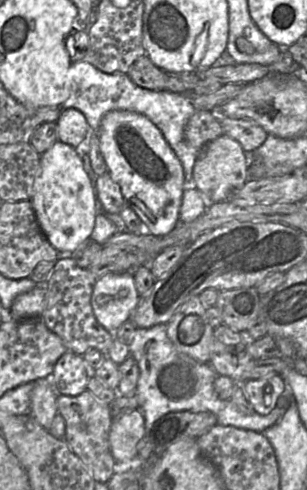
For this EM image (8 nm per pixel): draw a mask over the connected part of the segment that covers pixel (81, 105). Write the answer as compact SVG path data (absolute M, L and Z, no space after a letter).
M82 60L71 64L69 68L70 95L61 105L61 109L75 108L81 111L96 132L99 132L103 117L110 111L128 110L149 118L162 132L165 140L180 160L186 186L192 185L193 168L200 151L191 147L184 136L184 128L196 111L191 98L168 90L150 90L136 85L127 73L107 74L91 63Z

